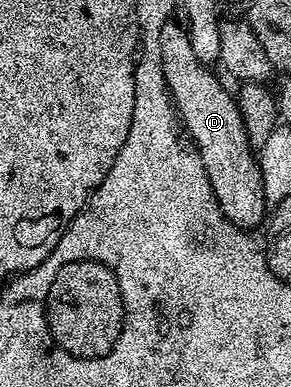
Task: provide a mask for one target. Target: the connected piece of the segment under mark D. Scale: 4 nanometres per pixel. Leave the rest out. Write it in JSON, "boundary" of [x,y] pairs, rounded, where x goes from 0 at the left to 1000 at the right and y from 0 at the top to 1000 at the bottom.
{"boundary":[[[601,52],[560,62],[543,93],[546,145],[577,243],[629,320],[663,357],[718,470],[766,553],[821,592],[869,594],[907,576],[918,519],[887,416],[828,313],[811,256],[663,137],[653,85]]]}

